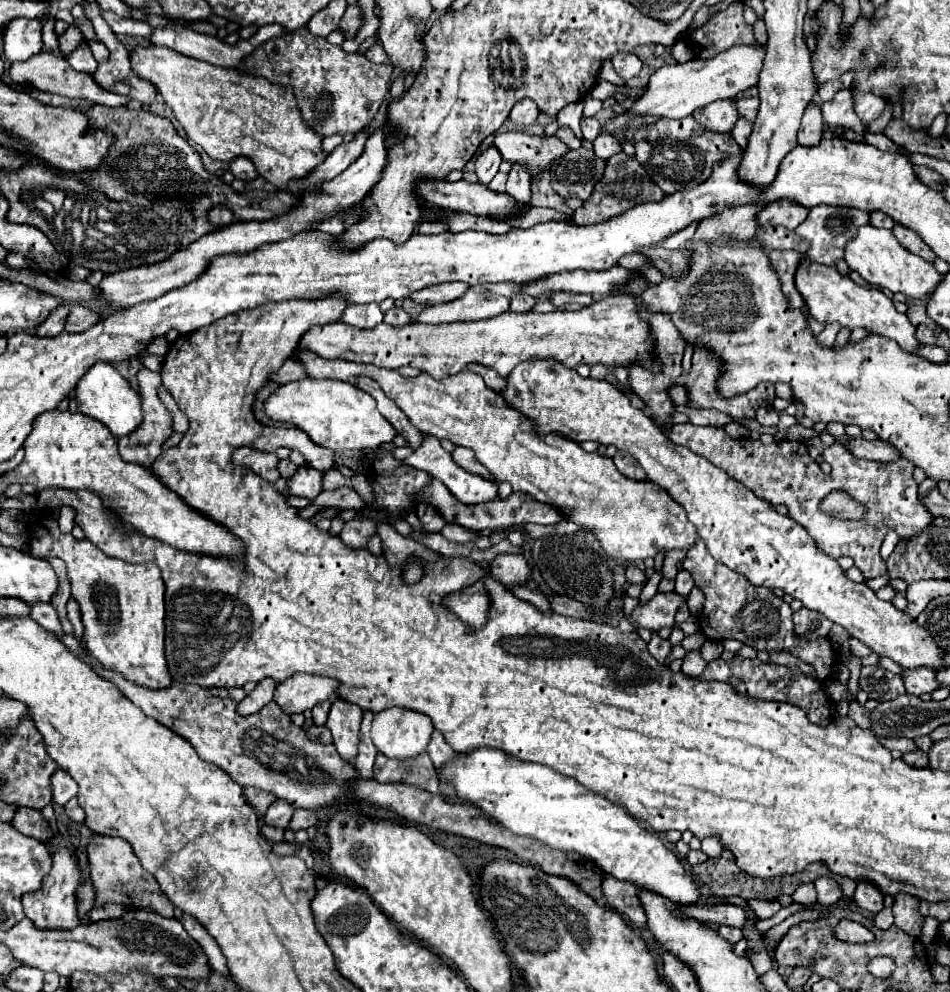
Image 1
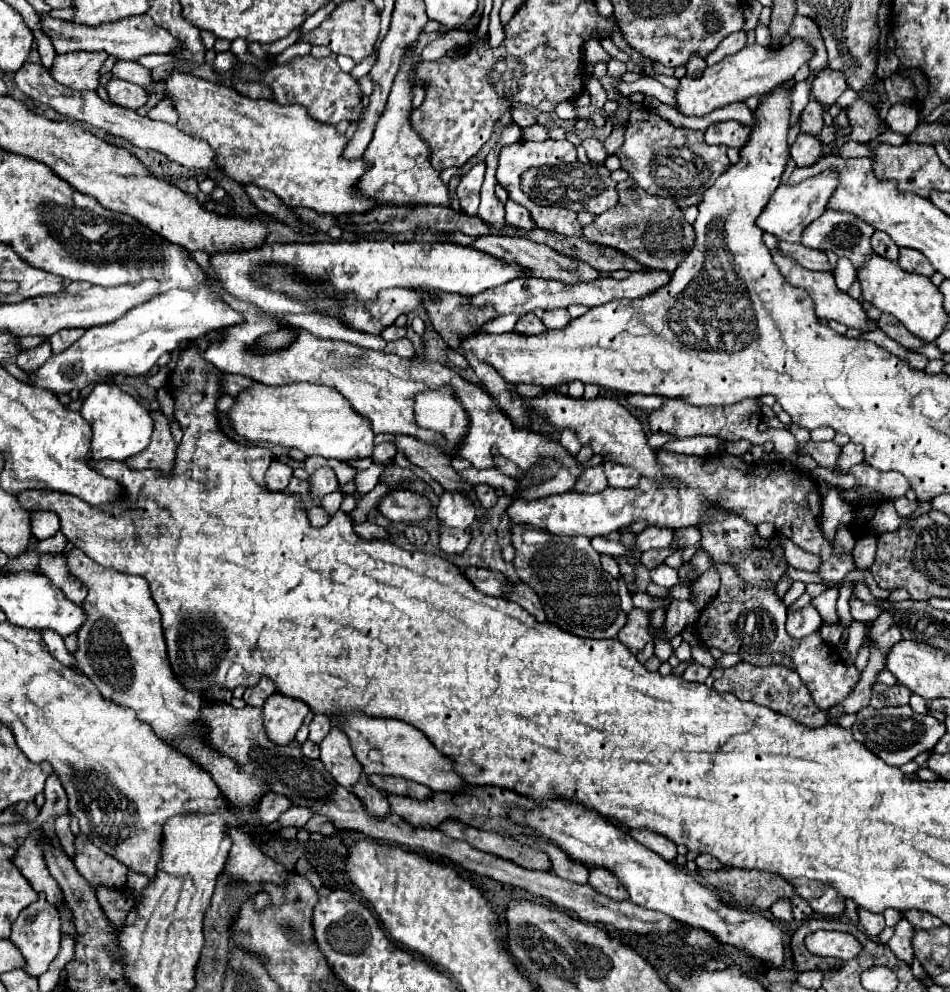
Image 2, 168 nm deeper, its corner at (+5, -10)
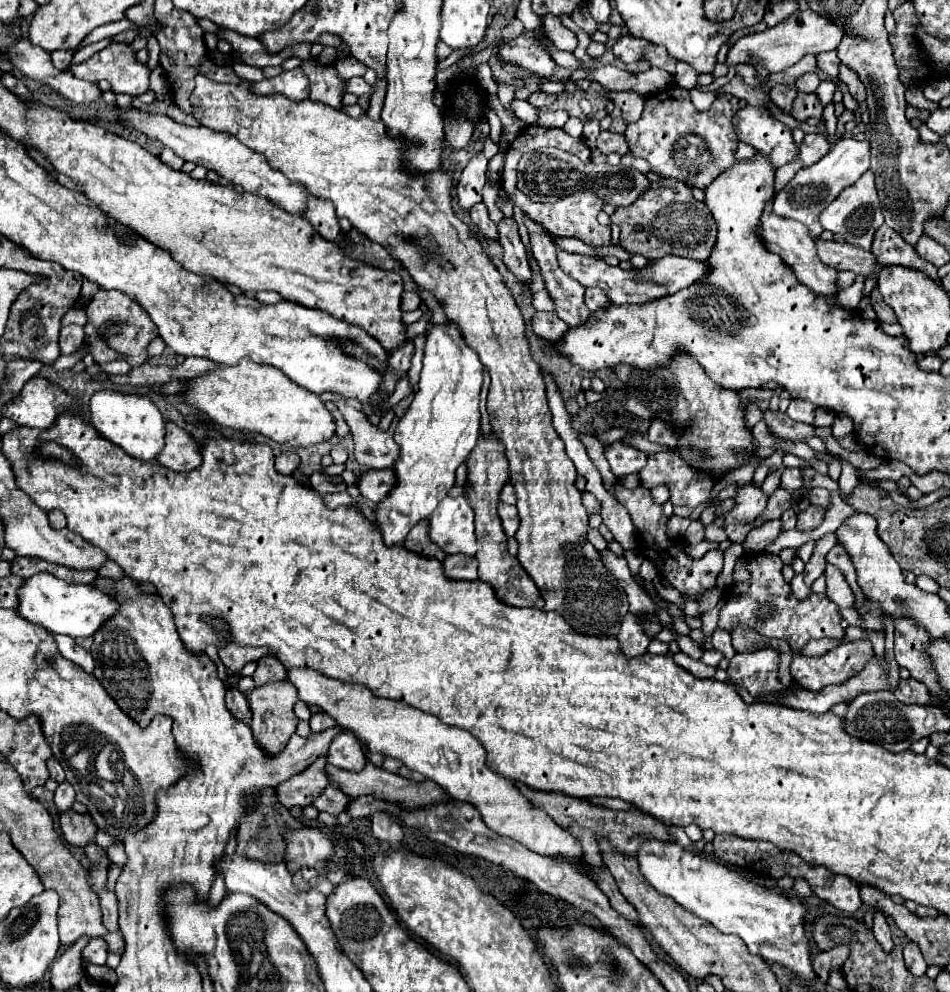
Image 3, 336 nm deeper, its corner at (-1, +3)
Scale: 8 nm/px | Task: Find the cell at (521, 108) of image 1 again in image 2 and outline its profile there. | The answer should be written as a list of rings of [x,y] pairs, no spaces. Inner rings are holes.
[[[514,108],[514,110],[512,110],[512,118],[514,118],[514,122],[516,122],[520,128],[526,128],[526,126],[536,124],[534,114],[528,112],[528,110],[522,110],[522,108]]]

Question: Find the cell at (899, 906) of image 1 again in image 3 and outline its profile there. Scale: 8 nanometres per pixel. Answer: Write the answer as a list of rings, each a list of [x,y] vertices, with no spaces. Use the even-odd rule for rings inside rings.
[[[908,941],[904,945],[904,963],[912,975],[924,975],[926,973],[926,961],[922,959],[922,953],[918,951],[918,945],[914,941]]]

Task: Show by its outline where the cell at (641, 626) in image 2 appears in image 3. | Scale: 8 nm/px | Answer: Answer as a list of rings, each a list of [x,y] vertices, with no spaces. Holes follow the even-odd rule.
[[[626,613],[622,621],[622,629],[618,633],[618,641],[622,645],[622,653],[628,657],[636,657],[646,653],[650,637],[646,635],[642,621],[634,613]]]

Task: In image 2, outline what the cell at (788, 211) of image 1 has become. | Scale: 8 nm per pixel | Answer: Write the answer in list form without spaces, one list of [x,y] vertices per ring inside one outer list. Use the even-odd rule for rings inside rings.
[[[824,170],[824,172],[812,176],[812,178],[804,180],[804,182],[798,182],[794,186],[778,186],[774,190],[770,202],[766,204],[764,212],[758,216],[756,226],[762,228],[764,232],[774,234],[780,240],[800,242],[804,228],[826,212],[828,198],[834,194],[836,188],[838,188],[838,176],[836,176],[834,170]]]

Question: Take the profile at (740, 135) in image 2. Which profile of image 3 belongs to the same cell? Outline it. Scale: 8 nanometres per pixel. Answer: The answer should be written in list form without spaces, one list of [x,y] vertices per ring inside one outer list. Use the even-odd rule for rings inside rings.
[[[742,107],[736,113],[736,133],[742,143],[752,145],[760,153],[764,153],[774,167],[782,167],[784,163],[796,157],[796,143],[786,125],[776,121],[764,107]]]

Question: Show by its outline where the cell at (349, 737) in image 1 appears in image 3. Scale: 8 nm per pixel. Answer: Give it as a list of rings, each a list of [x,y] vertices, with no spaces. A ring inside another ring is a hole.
[[[340,731],[328,749],[328,763],[346,771],[360,771],[366,765],[366,753],[352,731]]]

